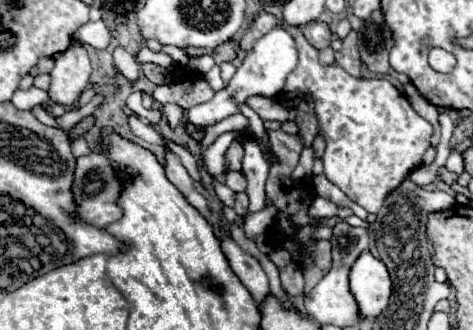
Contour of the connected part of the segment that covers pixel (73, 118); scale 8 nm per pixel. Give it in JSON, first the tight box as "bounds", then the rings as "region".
{"bounds":[56,110,82,130],"region":[[[68,110],[64,116],[60,116],[60,118],[56,118],[56,122],[58,122],[58,126],[62,128],[62,130],[70,130],[74,124],[78,124],[82,118],[80,118],[80,114],[78,114],[78,110]]]}

